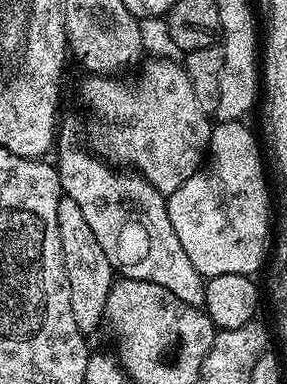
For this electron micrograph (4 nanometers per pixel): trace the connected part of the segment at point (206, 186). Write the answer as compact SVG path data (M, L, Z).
M221 121L209 138L207 165L175 193L167 197L165 208L179 245L191 257L191 265L206 277L223 273L256 276L266 262L265 242L269 239L269 187L261 164L262 144L241 121Z

